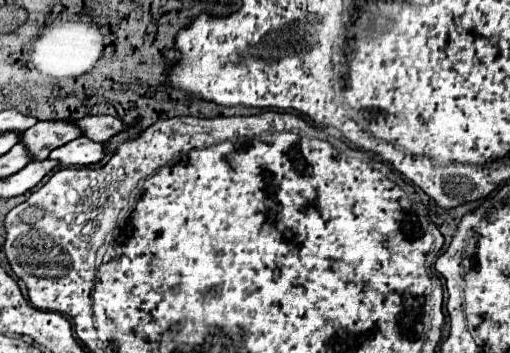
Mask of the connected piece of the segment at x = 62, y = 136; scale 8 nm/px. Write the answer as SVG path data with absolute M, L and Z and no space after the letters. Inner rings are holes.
M40 121L32 129L24 131L24 145L34 155L34 159L46 159L52 149L80 137L82 131L74 121Z

